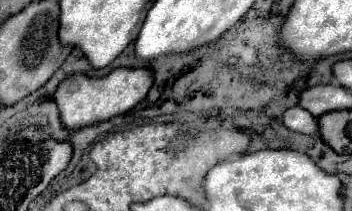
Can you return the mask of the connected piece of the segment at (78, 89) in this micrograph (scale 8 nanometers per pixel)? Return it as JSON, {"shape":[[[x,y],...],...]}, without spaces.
{"shape":[[[114,68],[108,76],[90,78],[88,74],[72,74],[66,76],[58,90],[54,92],[54,102],[60,110],[60,120],[68,128],[82,128],[94,122],[110,120],[116,114],[124,114],[132,110],[140,100],[146,98],[148,90],[154,84],[154,70],[152,68]]]}

